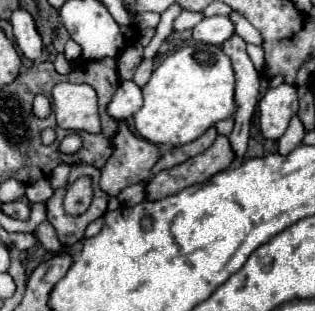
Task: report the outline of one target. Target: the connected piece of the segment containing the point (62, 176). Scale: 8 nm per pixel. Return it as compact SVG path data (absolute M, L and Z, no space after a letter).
M57 165L57 167L53 169L53 173L49 175L49 183L51 183L53 189L57 189L57 187L67 187L69 169L71 169L69 165Z

